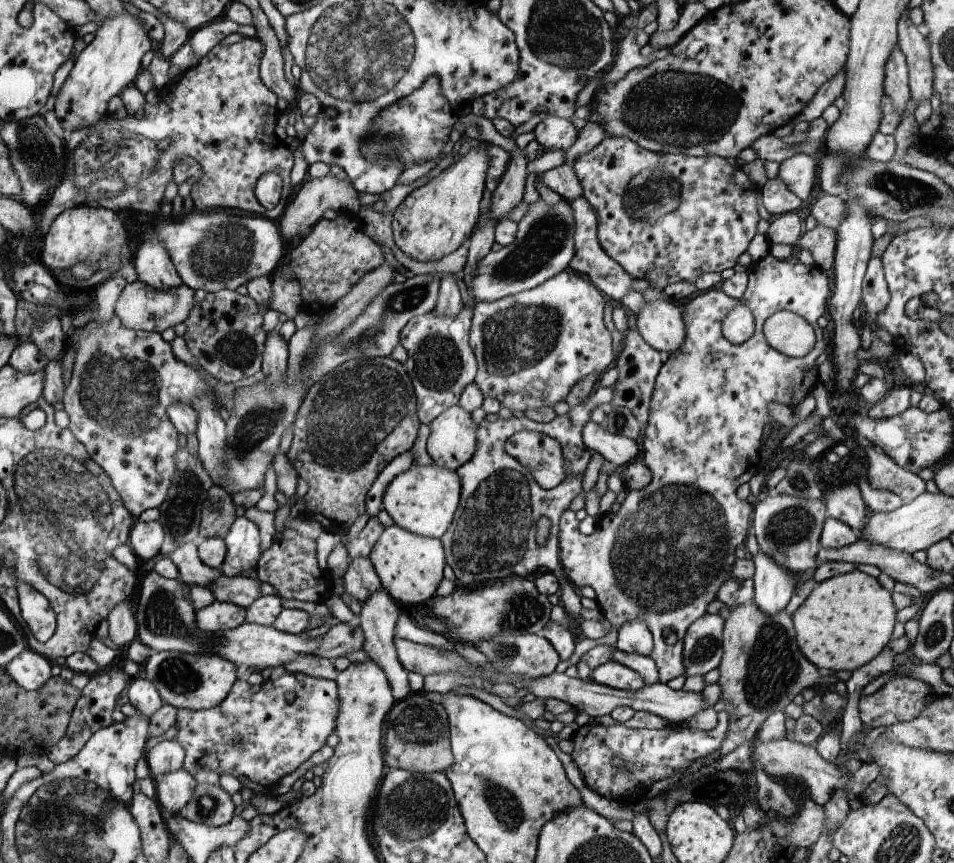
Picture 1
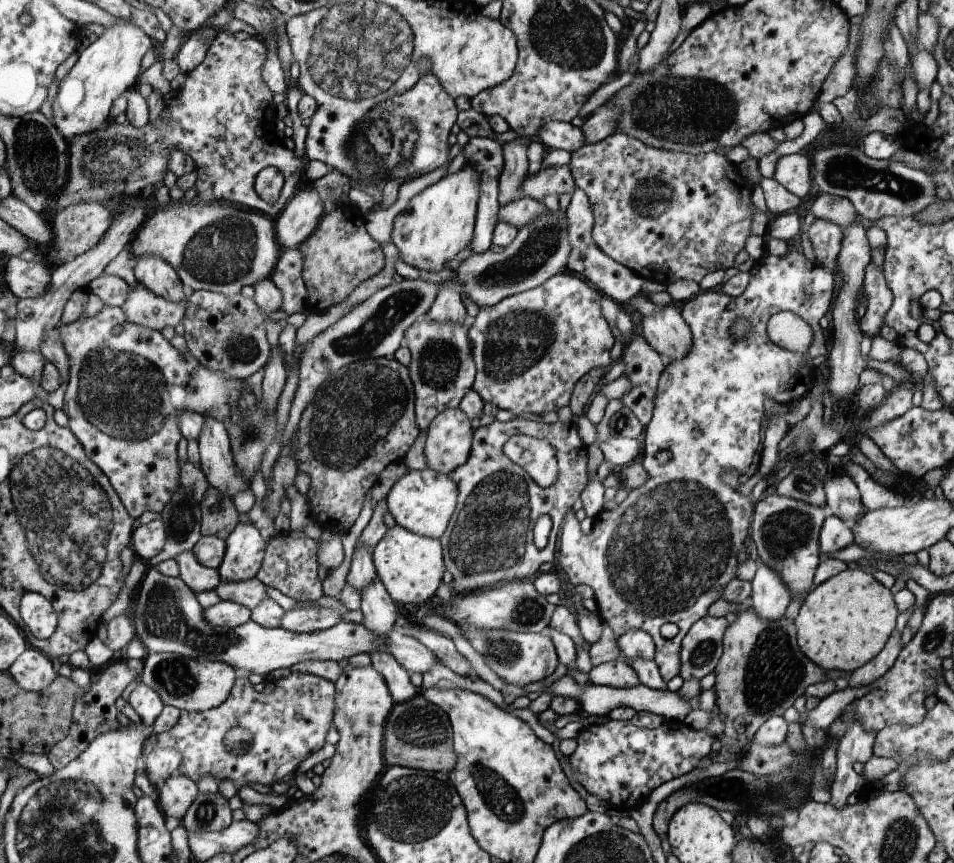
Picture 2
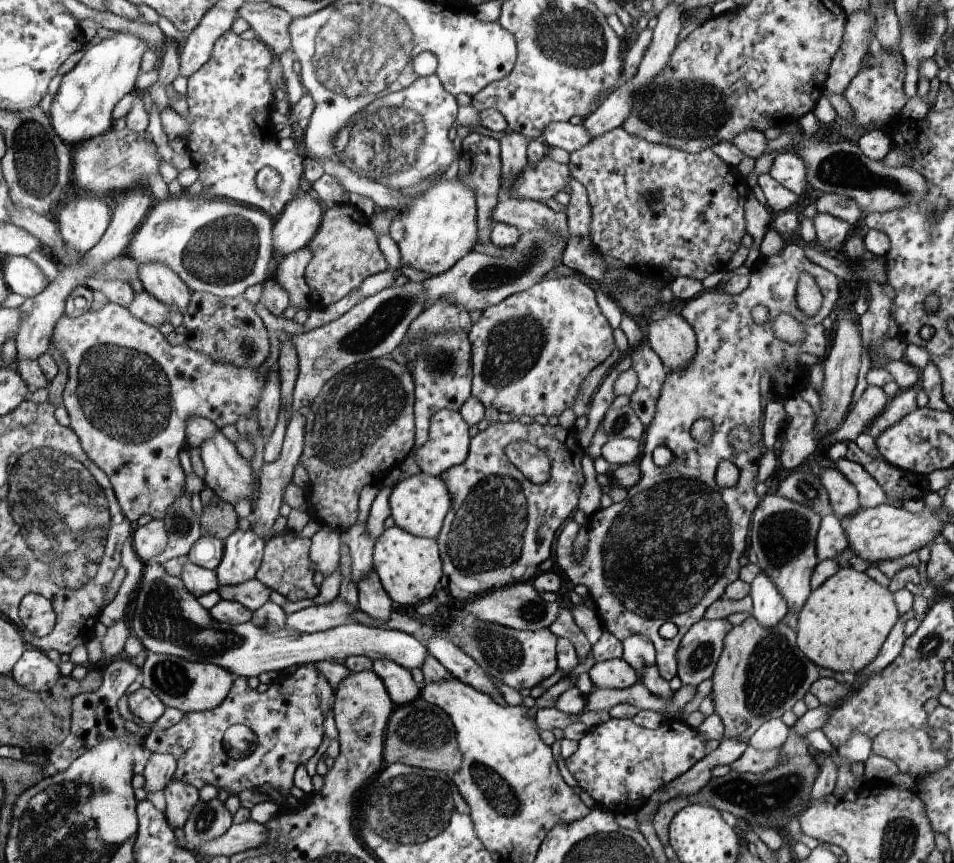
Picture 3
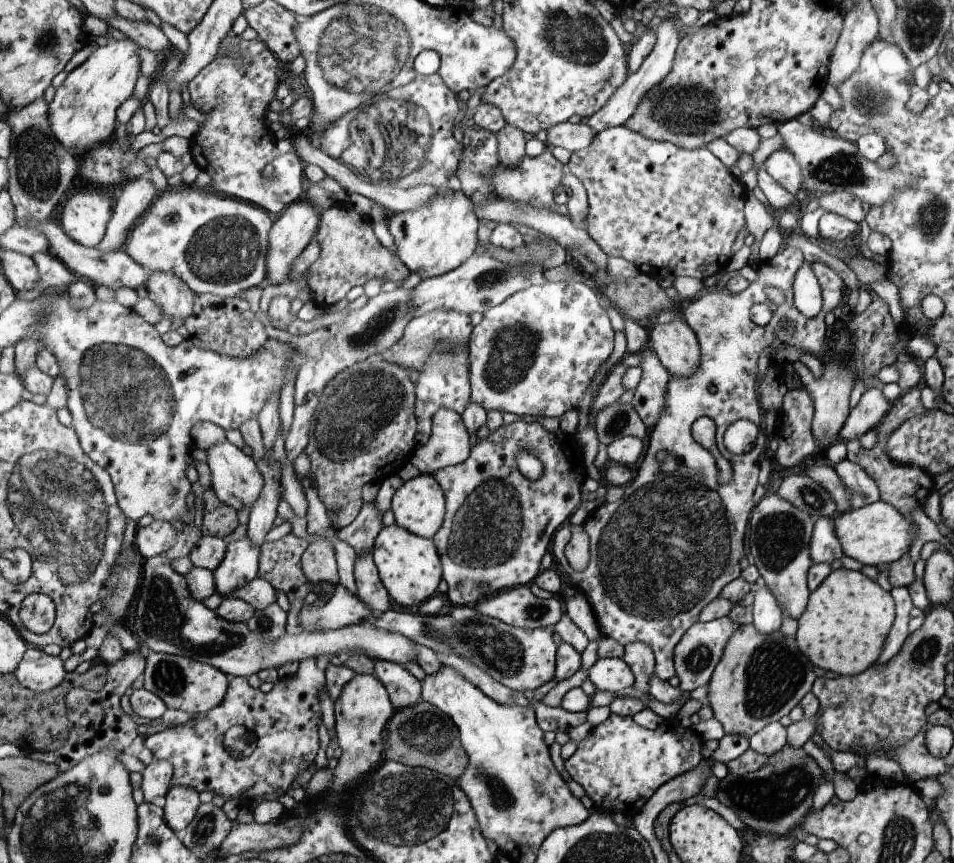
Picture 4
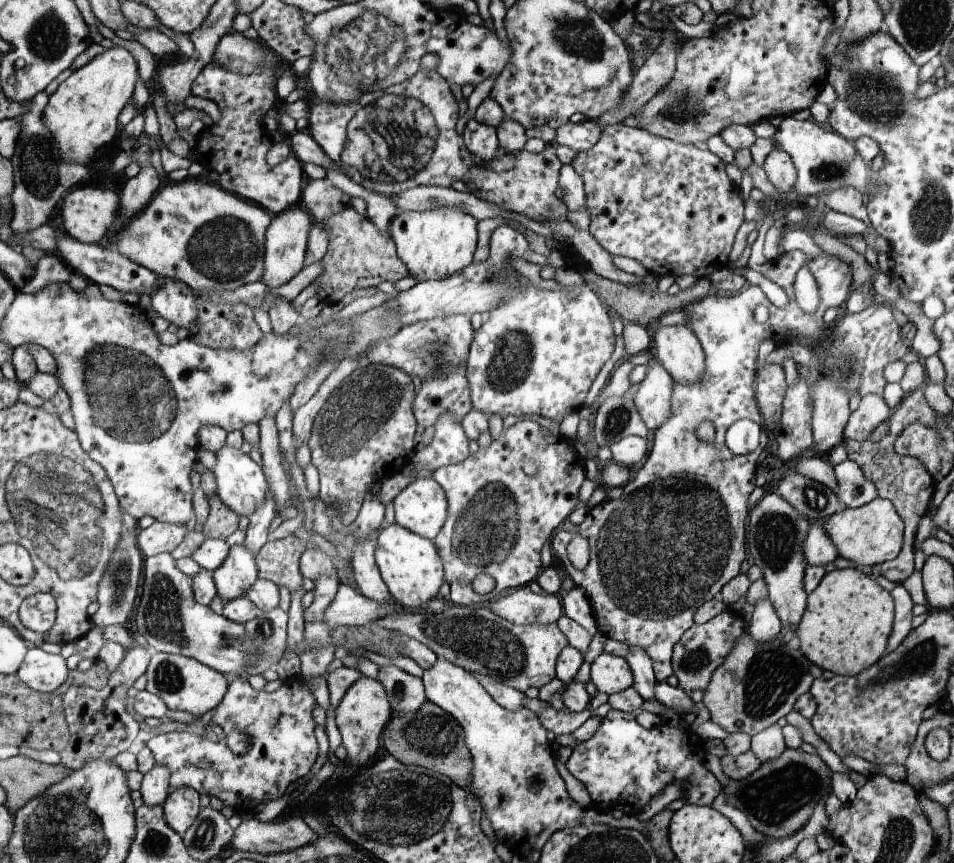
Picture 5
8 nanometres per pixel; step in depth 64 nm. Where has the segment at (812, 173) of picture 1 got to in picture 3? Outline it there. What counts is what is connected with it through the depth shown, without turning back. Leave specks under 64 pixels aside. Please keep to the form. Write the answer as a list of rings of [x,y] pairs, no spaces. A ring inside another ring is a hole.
[[[792,149],[776,154],[767,174],[798,197],[806,191],[806,164]]]

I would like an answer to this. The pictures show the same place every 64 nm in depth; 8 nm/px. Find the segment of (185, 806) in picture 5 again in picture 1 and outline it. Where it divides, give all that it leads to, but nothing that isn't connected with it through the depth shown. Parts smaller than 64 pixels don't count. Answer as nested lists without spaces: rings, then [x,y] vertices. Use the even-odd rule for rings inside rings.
[[[184,768],[170,770],[154,778],[158,802],[164,806],[165,811],[179,814],[184,806],[192,800],[196,790],[196,780]]]

